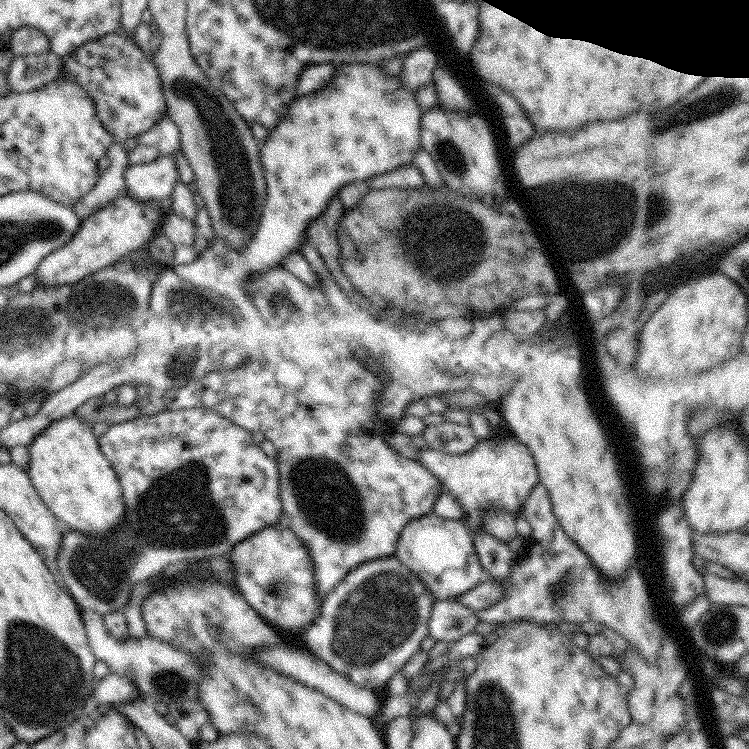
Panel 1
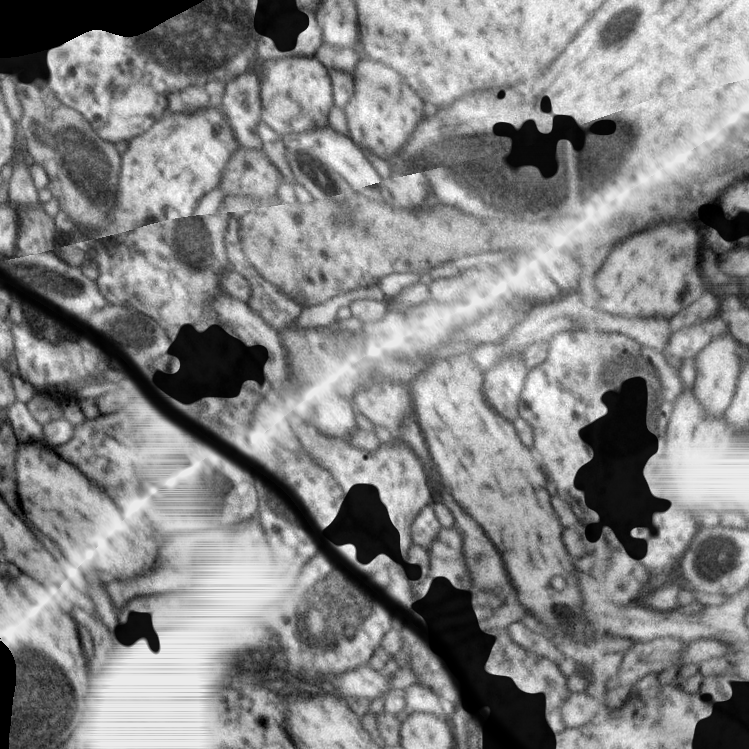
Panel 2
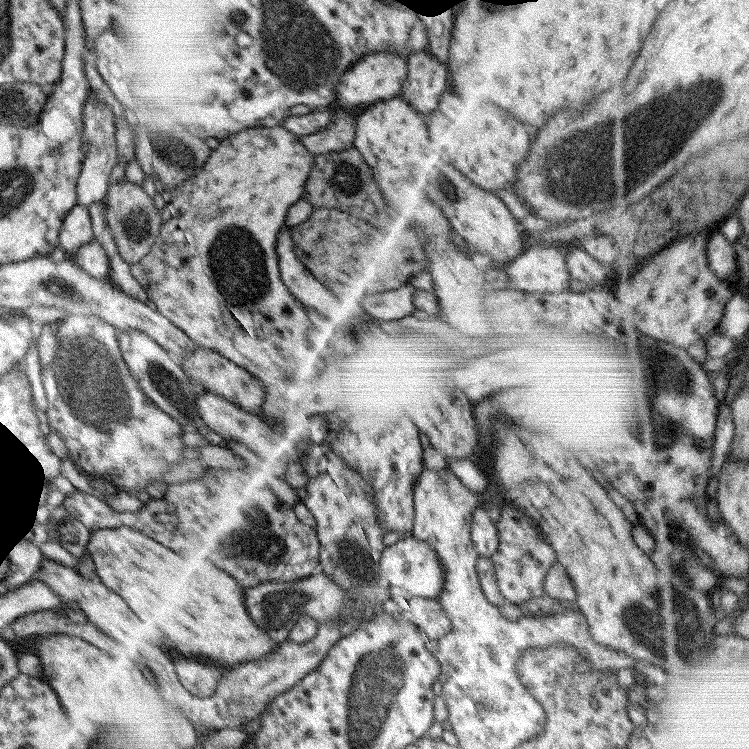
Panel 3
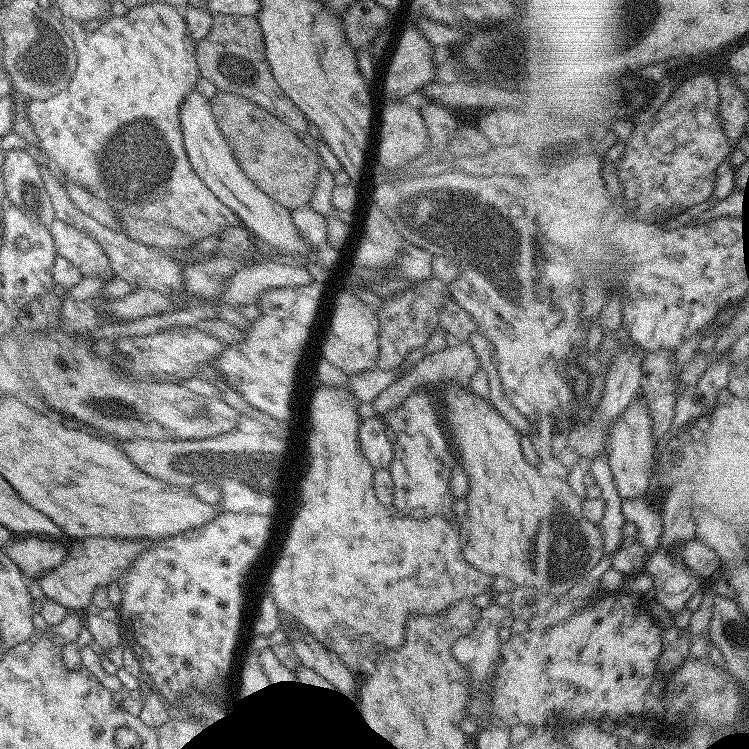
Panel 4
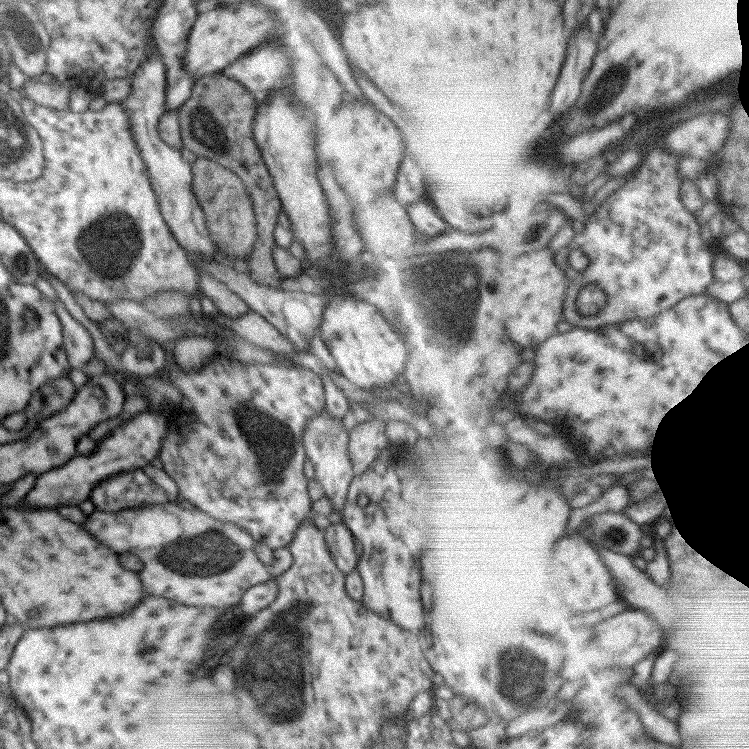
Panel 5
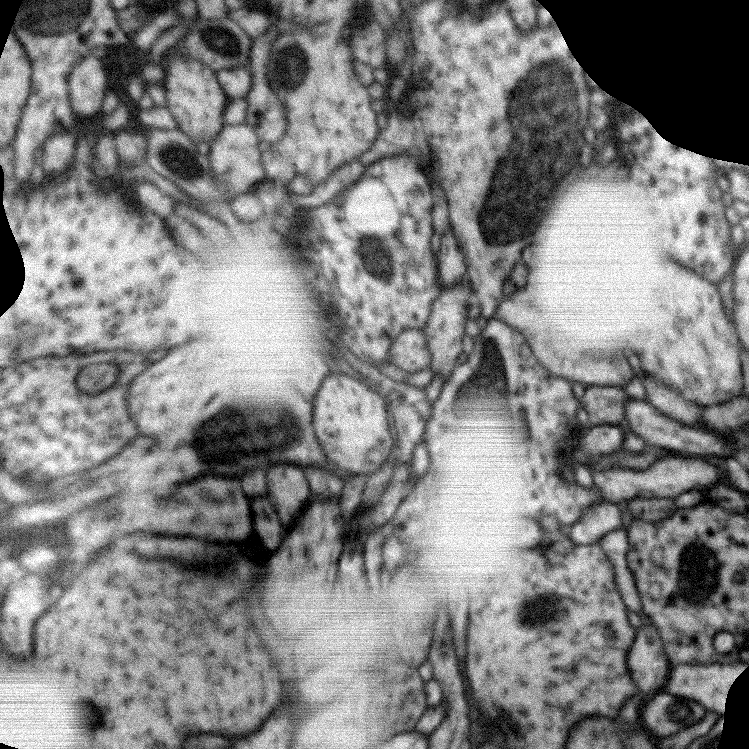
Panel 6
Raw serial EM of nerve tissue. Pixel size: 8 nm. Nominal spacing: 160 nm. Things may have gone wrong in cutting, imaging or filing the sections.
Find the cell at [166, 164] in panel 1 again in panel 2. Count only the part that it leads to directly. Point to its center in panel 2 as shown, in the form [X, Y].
[0, 229]

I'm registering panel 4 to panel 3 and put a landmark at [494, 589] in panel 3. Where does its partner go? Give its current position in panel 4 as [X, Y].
[381, 488]

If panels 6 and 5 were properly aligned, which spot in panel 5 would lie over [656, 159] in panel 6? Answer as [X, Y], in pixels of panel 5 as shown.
[117, 712]

